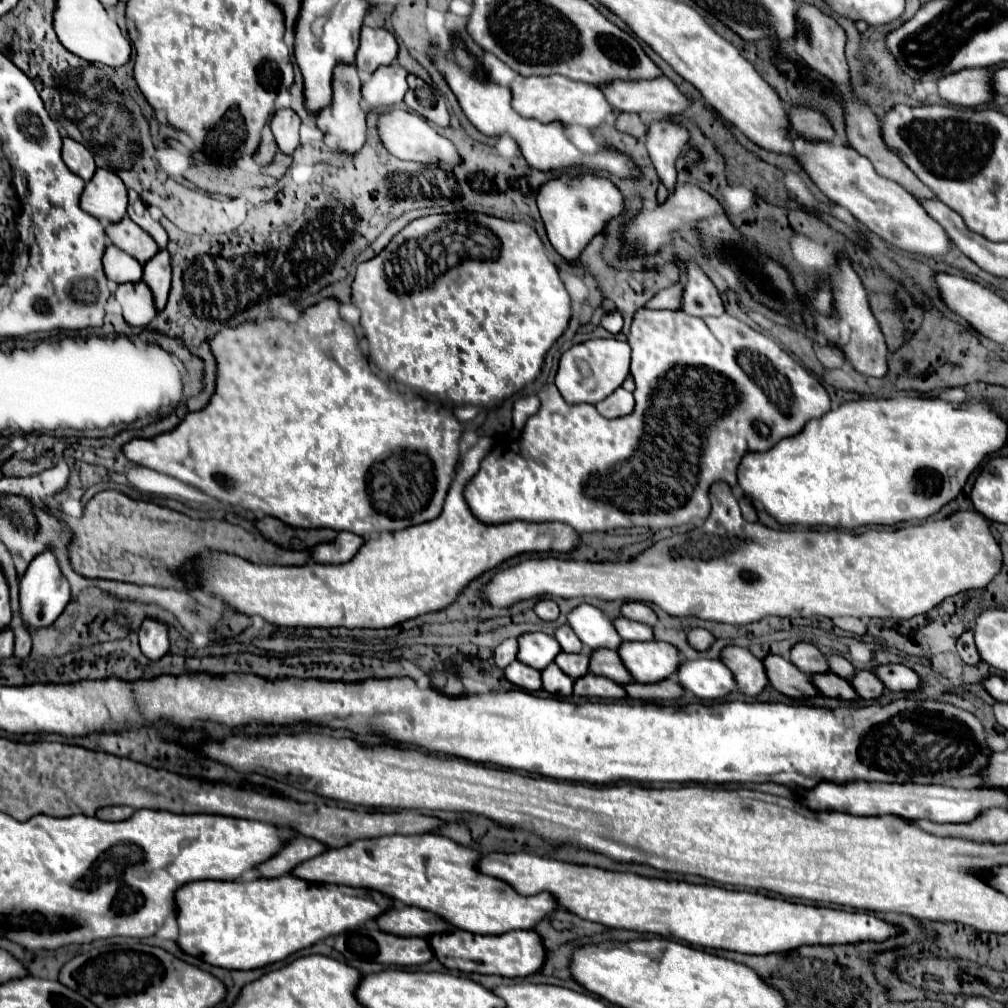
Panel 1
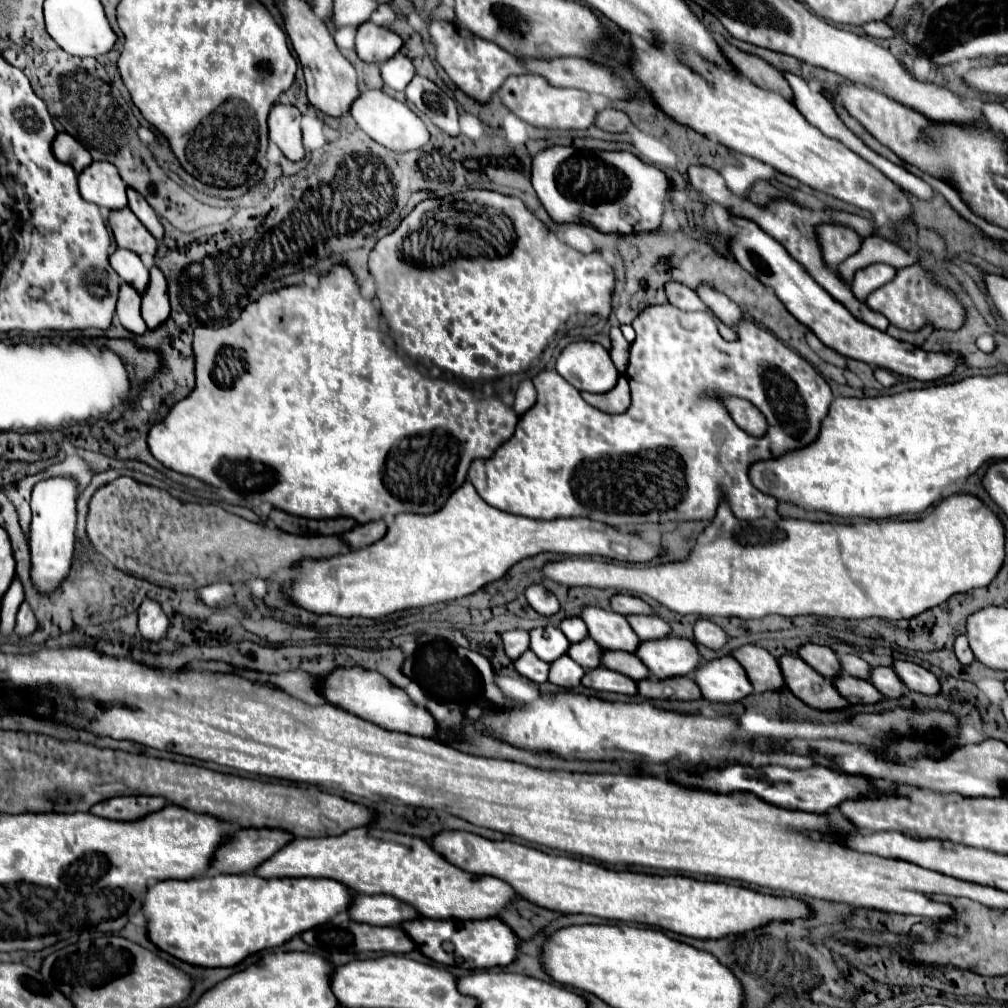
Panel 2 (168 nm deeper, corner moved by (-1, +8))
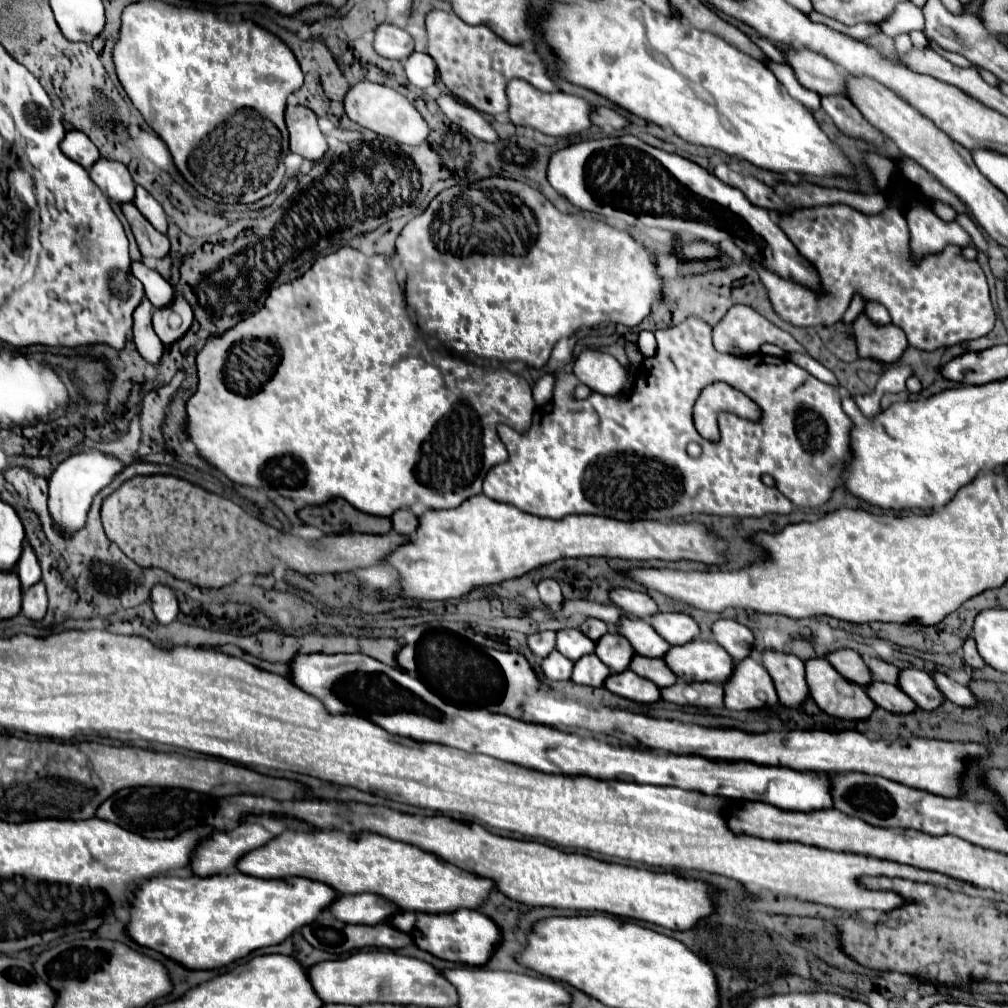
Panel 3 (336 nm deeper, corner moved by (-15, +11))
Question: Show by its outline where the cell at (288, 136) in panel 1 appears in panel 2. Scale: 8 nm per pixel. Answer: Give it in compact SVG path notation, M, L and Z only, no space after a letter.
M275 103L269 113L269 137L287 159L299 161L305 151L301 145L301 111L295 105Z

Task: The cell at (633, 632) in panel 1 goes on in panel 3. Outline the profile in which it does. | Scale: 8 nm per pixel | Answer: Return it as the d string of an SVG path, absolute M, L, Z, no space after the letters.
M655 614L649 622L671 646L681 646L699 638L699 626L689 614Z

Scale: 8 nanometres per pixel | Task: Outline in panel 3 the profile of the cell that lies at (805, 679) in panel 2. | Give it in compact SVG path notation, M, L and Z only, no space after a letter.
M825 658L807 660L805 668L809 692L817 706L829 716L841 720L867 720L867 716L871 716L871 712L877 708L859 684L851 684L853 696L843 696L835 688L843 676Z

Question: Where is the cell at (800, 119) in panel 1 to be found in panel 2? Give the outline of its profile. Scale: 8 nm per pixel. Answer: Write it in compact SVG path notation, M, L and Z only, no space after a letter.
M721 43L727 59L753 83L757 83L759 87L767 89L767 91L775 91L779 93L781 97L789 99L793 103L793 89L789 87L787 79L783 77L781 71L777 71L775 67L771 67L767 61L755 57L755 55L749 55L749 53L743 53L739 51L737 47L733 45L727 45L727 43Z

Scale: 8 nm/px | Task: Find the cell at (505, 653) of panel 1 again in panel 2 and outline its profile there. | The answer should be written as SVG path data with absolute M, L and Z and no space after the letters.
M507 631L501 635L501 639L503 639L507 657L513 661L529 649L529 633L527 631Z

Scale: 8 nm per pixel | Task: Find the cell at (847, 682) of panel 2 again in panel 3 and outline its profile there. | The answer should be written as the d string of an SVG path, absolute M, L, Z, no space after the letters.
M871 682L867 686L867 694L879 708L885 708L887 712L907 714L907 712L915 712L915 708L919 708L899 686L891 686L891 684L883 684L883 682Z

